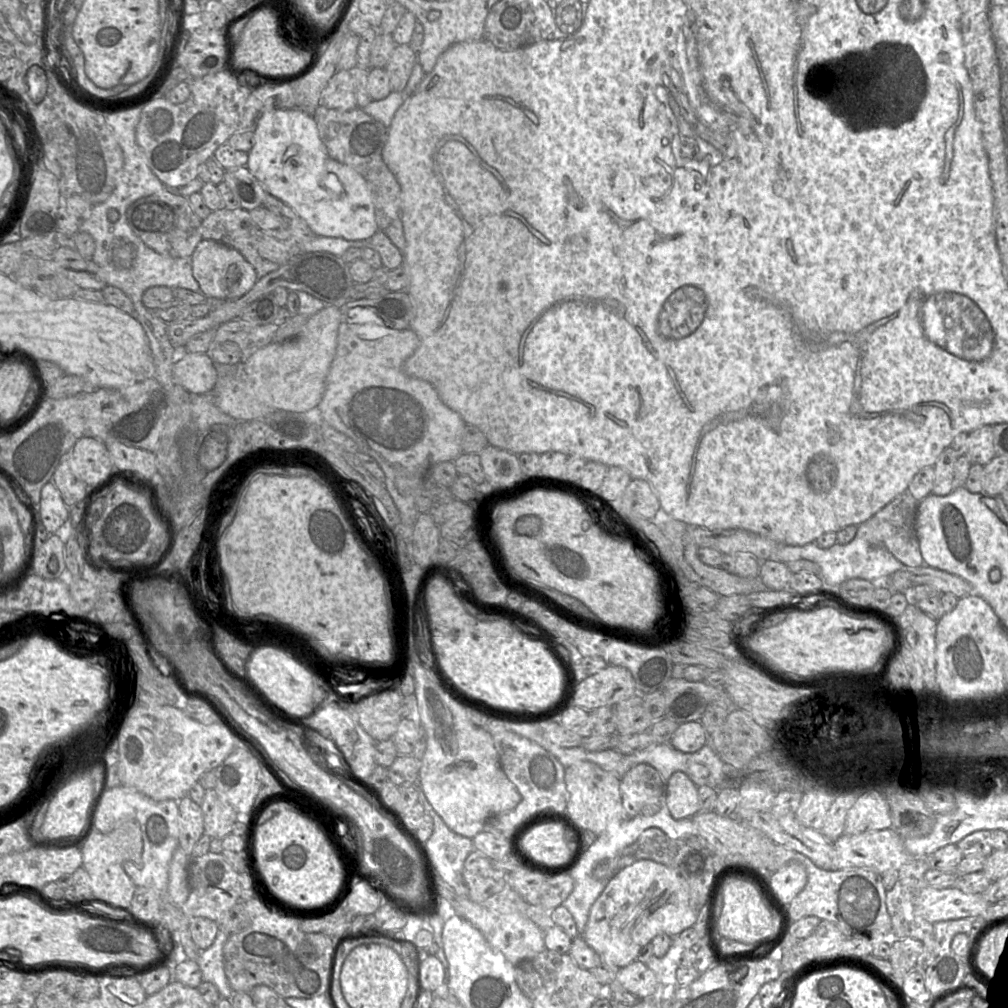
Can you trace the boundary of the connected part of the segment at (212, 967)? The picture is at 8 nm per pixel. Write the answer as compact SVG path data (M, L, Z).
M219 929L213 943L202 950L197 958L202 980L212 983L218 990L220 997L227 999L233 992L225 975L223 964L223 947L228 936L224 930Z

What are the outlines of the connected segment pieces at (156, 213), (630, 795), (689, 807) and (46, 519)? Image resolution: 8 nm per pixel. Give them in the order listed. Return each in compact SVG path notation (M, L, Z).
M159 191L131 203L126 210L131 230L151 249L168 257L191 257L203 239L201 222L193 211L188 198L170 191Z
M646 763L630 768L619 780L623 819L656 814L664 804L665 784L658 771Z
M673 773L666 783L666 805L676 819L699 813L698 788L685 773Z
M53 481L47 482L41 490L39 513L43 526L50 534L57 532L68 520L69 511Z

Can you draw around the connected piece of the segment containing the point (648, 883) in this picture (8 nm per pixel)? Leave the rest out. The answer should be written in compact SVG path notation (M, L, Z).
M642 859L618 870L593 903L585 930L580 936L600 956L602 962L622 968L637 959L640 950L659 934L677 937L684 930L693 927L698 913L690 906L689 885L673 868L653 860Z

